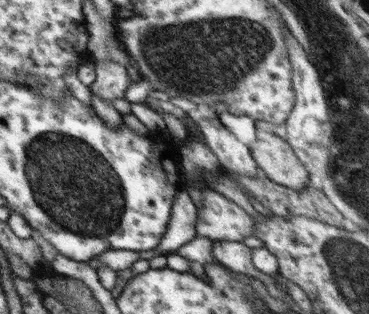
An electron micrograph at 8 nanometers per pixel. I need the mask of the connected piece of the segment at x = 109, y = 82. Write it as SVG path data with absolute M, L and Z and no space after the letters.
M114 61L95 63L96 78L90 86L92 94L102 97L112 104L116 98L124 98L124 93L131 84L126 67Z

